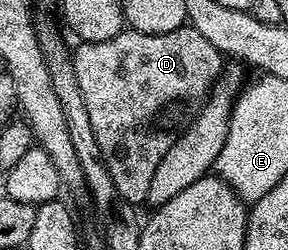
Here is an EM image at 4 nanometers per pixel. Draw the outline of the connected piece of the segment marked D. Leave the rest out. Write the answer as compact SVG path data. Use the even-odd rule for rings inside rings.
M190 25L175 29L171 33L163 33L162 35L152 35L151 33L126 29L119 32L115 37L111 37L111 41L78 42L76 46L77 51L74 50L72 52L75 77L79 81L79 89L83 93L83 101L87 101L87 117L95 129L95 141L99 141L99 153L107 165L107 173L111 173L111 181L115 181L119 193L128 203L134 205L144 204L149 198L151 176L155 174L159 161L163 161L163 153L167 153L167 149L171 149L171 145L175 145L177 138L189 126L191 116L200 111L206 99L209 98L210 91L217 86L222 78L221 60L223 60L223 55L220 51L217 51L215 46L211 45L211 42L207 41L207 38L203 37L201 33L197 32Z

